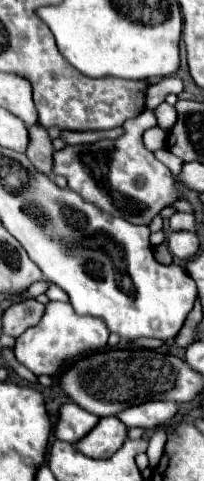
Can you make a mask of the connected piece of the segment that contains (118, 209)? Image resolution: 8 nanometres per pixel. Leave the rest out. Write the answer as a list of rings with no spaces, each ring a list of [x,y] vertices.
[[[146,109],[138,117],[128,119],[124,123],[124,135],[114,141],[102,139],[92,145],[66,145],[54,153],[52,173],[66,177],[68,187],[74,193],[102,211],[136,225],[148,225],[166,205],[178,199],[174,175],[142,143],[142,133],[154,125],[154,111]]]

